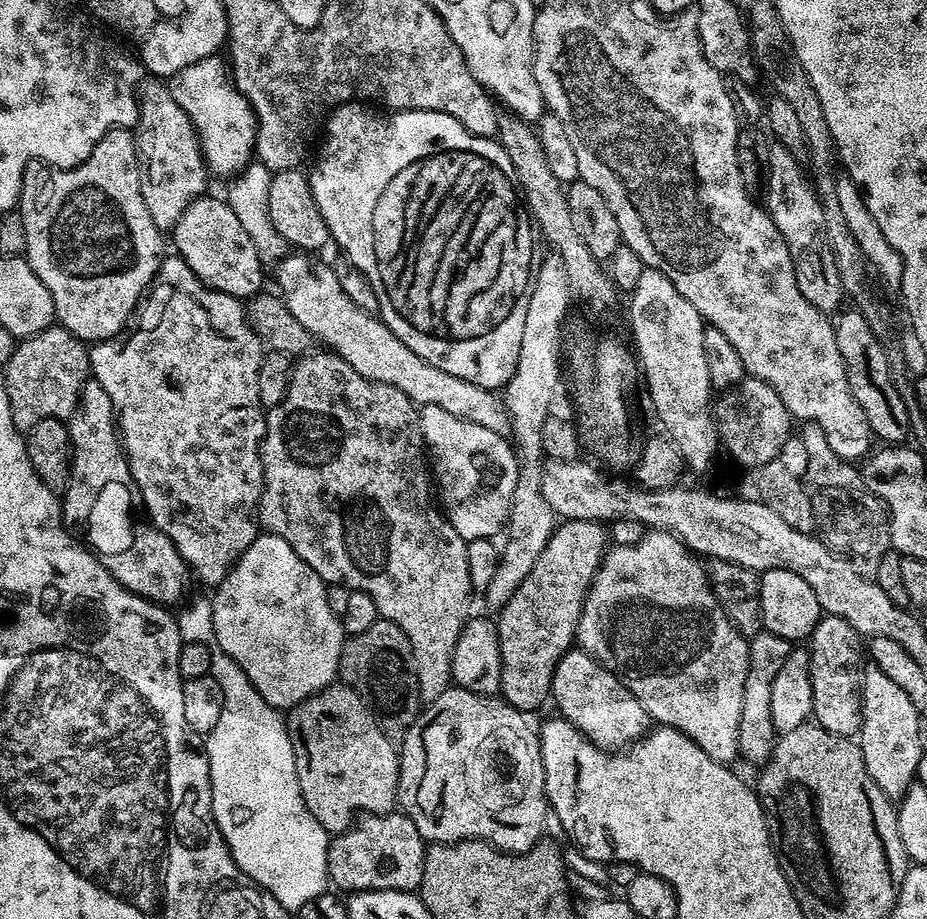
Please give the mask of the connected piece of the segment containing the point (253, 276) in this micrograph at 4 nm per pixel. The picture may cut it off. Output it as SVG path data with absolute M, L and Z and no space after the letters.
M205 194L194 202L190 202L190 206L184 211L182 218L170 230L170 240L171 243L172 240L176 243L175 251L184 259L186 266L190 266L190 270L194 270L194 274L200 281L222 294L230 294L244 302L265 287L265 265L260 259L258 250L254 250L254 242L250 242L250 234L246 234L246 226L242 226L242 222L238 222L238 217L234 214L234 210L230 210L227 199L220 197L219 200L216 196Z

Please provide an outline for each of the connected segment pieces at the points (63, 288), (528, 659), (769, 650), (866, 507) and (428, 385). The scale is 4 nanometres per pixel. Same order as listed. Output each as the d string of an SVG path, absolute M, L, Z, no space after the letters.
M111 128L98 146L94 146L90 158L76 168L52 171L44 166L25 168L18 210L22 214L22 226L26 226L26 259L34 274L42 278L42 286L50 290L50 298L54 298L59 327L85 342L121 335L136 305L151 288L166 255L165 233L154 226L154 218L150 218L150 210L146 210L142 198L135 135L126 128Z
M594 520L557 523L542 554L538 554L538 562L534 562L534 570L522 578L522 586L499 609L500 620L495 621L495 626L500 633L500 687L503 699L518 711L532 714L544 699L549 699L554 670L573 647L586 594L609 547L610 536L603 523Z
M762 630L748 640L746 690L742 690L742 718L738 718L738 734L740 735L740 756L756 764L755 766L763 765L778 739L770 718L770 689L774 686L774 678L778 670L782 670L782 662L786 662L793 647L793 641L767 630Z
M804 424L798 437L806 446L806 485L813 508L813 522L820 540L828 549L849 560L858 574L875 577L882 554L892 548L892 535L888 529L888 514L880 499L863 482L857 465L838 458L822 434L822 426Z
M324 264L318 265L313 272L296 272L288 280L288 293L283 293L282 299L288 305L291 314L298 318L298 322L309 331L312 337L319 343L321 340L324 343L321 345L325 349L335 352L350 366L354 366L354 370L358 370L358 374L362 374L362 378L389 384L402 390L402 394L409 396L412 403L417 406L426 404L442 406L442 410L446 410L446 414L454 414L454 418L462 418L466 422L486 426L486 430L494 430L494 434L502 437L509 435L508 411L503 399L493 389L483 388L474 382L466 382L466 378L454 378L454 374L446 374L446 370L438 370L438 366L430 366L430 362L418 358L418 354L414 354L414 350L410 350L410 346L406 346L406 342L402 342L402 338L398 338L384 325L379 315L354 306L354 302L350 302L350 298L346 298L346 290L342 290L336 274L335 267L327 268Z

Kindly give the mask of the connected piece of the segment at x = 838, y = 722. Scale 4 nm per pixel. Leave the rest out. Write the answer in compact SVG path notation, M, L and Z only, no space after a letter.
M821 615L810 637L812 716L815 723L839 736L855 737L860 731L860 652L862 656L862 637L850 622Z

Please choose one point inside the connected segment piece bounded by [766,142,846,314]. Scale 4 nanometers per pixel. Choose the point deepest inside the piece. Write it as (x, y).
(792, 204)

